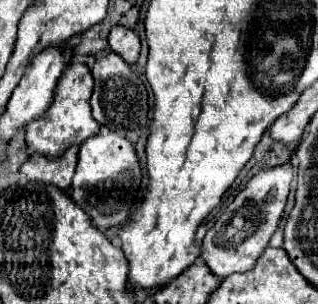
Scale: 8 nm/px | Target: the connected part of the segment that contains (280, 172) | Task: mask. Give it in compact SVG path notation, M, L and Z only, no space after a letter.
M290 162L258 172L248 180L244 190L236 194L236 198L228 204L228 208L216 220L216 224L206 232L202 242L202 258L220 280L234 272L248 272L256 266L258 258L270 242L270 236L278 228L280 218L284 216L292 178L294 170Z

